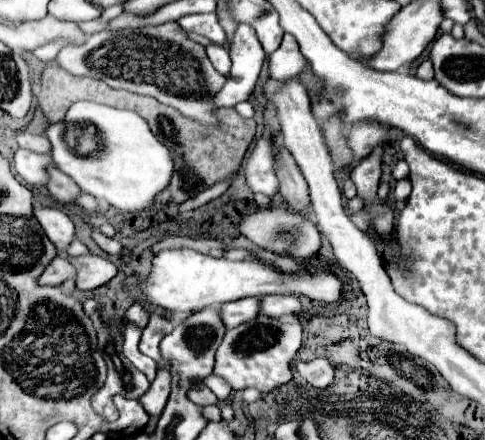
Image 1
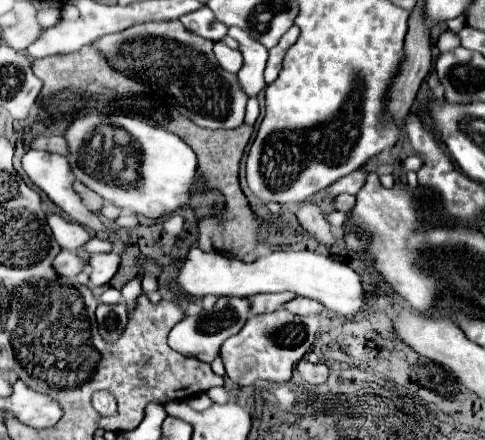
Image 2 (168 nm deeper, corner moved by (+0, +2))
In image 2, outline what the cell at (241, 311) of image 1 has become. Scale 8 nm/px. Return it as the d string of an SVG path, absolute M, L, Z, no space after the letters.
M255 294L249 298L251 304L251 314L263 314L263 312L273 312L279 306L283 306L287 300L291 300L295 294Z

